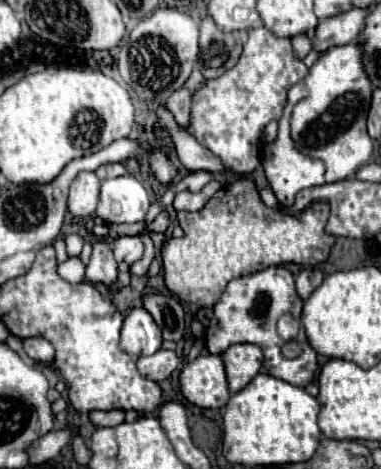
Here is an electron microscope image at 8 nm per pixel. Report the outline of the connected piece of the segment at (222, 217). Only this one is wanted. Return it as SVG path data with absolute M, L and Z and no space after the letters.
M239 177L221 187L201 211L179 211L177 219L185 237L169 239L163 245L165 283L173 295L197 307L213 307L227 283L235 277L283 263L321 263L335 243L335 237L325 233L329 219L327 201L315 201L315 205L301 213L287 215L265 207L259 199L255 181L249 177Z

